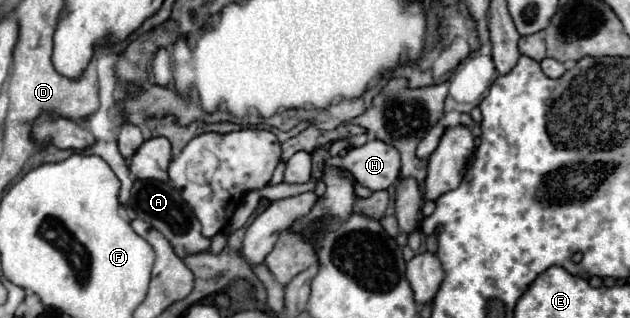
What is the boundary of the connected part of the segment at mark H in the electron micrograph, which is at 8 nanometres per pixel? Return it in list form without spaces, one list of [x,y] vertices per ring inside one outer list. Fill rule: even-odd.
[[[370,140],[360,148],[352,148],[344,158],[326,158],[325,166],[346,168],[356,182],[368,190],[386,190],[400,174],[400,154],[382,140]]]

